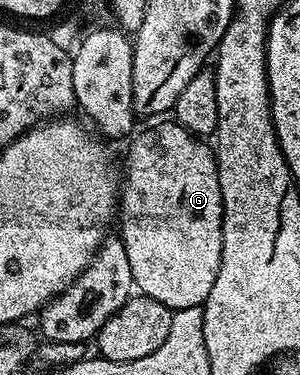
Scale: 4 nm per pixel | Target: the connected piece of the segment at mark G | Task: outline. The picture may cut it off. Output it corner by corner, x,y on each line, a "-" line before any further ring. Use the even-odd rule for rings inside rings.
175,122
160,124
157,128
152,128
149,132
144,132
140,137
138,136
131,141
133,144
128,148
128,165
122,168
122,187
118,201
118,228
120,224
118,235
121,242
126,246
126,258
130,258
133,285
143,295
149,296
153,300
162,303
163,306
173,310
201,306
204,299
210,294
210,289
214,287
214,278
218,278
218,266
222,266
222,218
224,217
224,207
222,206
222,186
218,182
216,157
213,149
209,145
208,148
204,145
207,143
201,137
192,135
181,124

